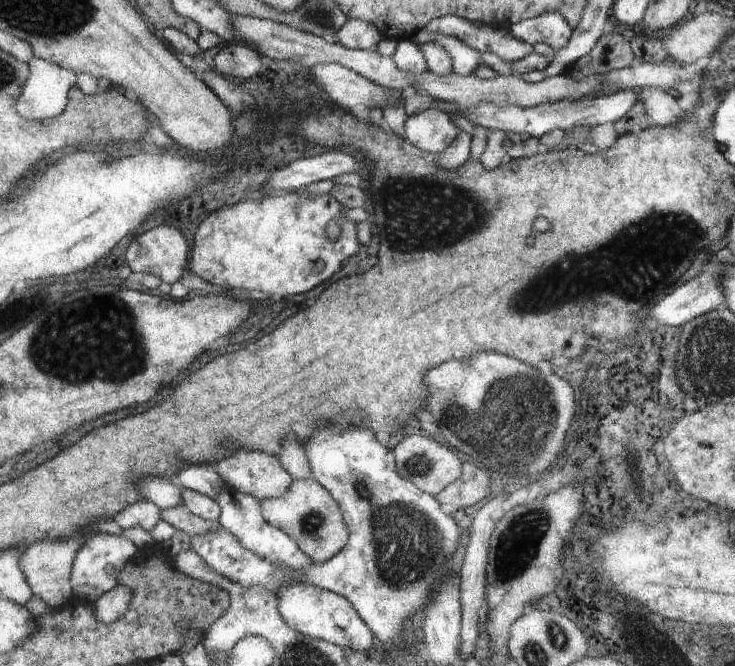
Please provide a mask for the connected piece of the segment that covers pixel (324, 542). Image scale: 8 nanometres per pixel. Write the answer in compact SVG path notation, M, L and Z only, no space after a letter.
M317 479L293 481L287 496L265 499L261 503L264 517L286 532L315 563L323 564L346 548L350 530L339 503Z

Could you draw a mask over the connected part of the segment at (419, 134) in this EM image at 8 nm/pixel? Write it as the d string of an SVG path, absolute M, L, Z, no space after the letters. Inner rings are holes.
M426 109L408 117L405 138L428 153L442 154L460 131L441 110Z

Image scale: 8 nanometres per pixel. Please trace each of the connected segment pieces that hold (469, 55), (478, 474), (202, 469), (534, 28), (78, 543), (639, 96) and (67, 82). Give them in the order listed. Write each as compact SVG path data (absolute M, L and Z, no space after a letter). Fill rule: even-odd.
M426 28L418 30L413 37L409 38L416 45L421 43L436 42L440 44L451 54L452 72L455 75L463 76L472 74L473 69L481 64L478 61L478 54L476 50L464 45L463 42L456 38L444 35L441 33L429 32Z
M464 462L461 465L459 478L436 497L447 511L454 513L467 508L489 494L489 478L477 466Z
M191 465L180 469L178 478L183 487L217 499L224 492L226 482L211 465Z
M547 13L532 19L518 21L515 25L509 25L508 29L508 33L513 38L528 45L544 42L554 52L564 47L571 31L572 28L566 23L566 20L557 13Z
M83 530L78 531L69 539L61 541L41 541L28 549L21 549L20 567L25 573L32 591L37 597L40 597L51 610L65 608L75 598L74 590L71 584L71 574L77 554L83 550L88 541L88 534Z
M643 87L634 92L636 102L641 102L644 112L653 118L653 124L668 125L681 119L683 110L675 102L675 95L655 87Z
M37 56L30 60L30 77L22 90L22 95L17 100L17 113L31 121L57 118L66 109L71 90L75 87L77 77L73 71L68 71L54 62Z

